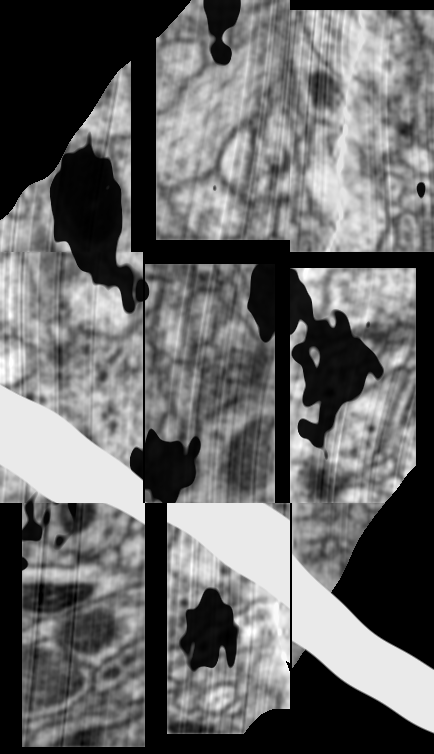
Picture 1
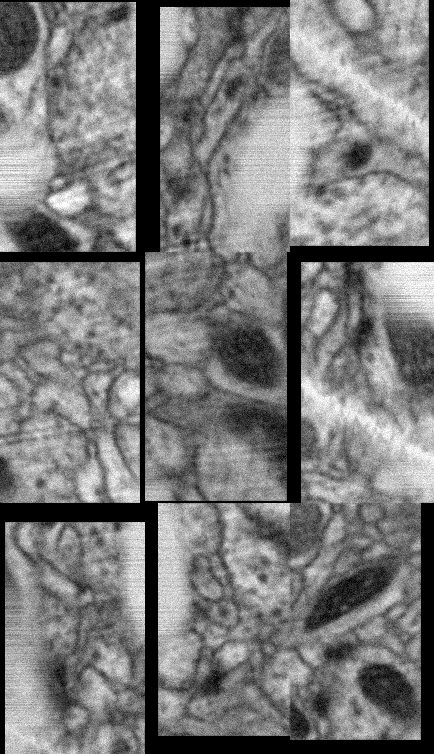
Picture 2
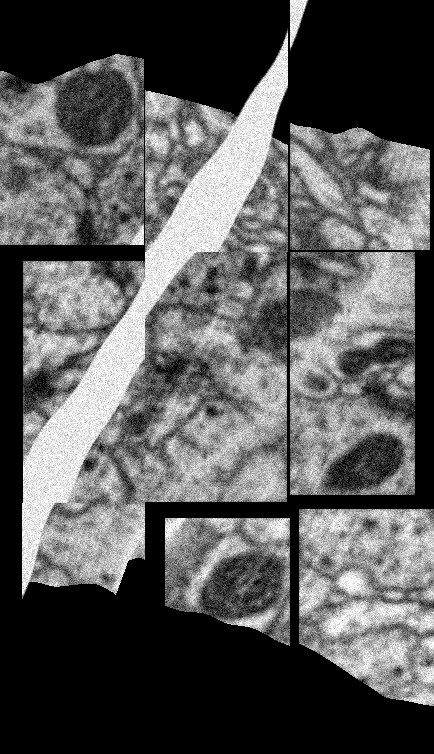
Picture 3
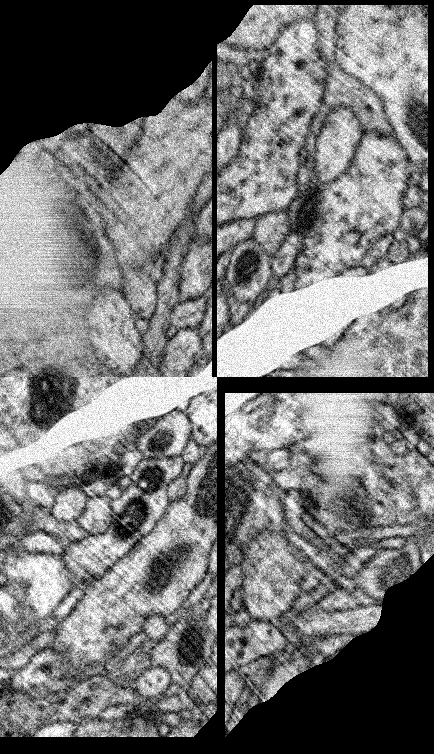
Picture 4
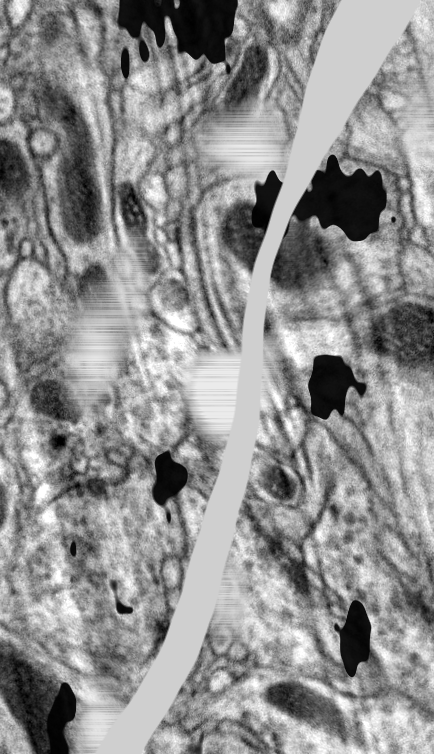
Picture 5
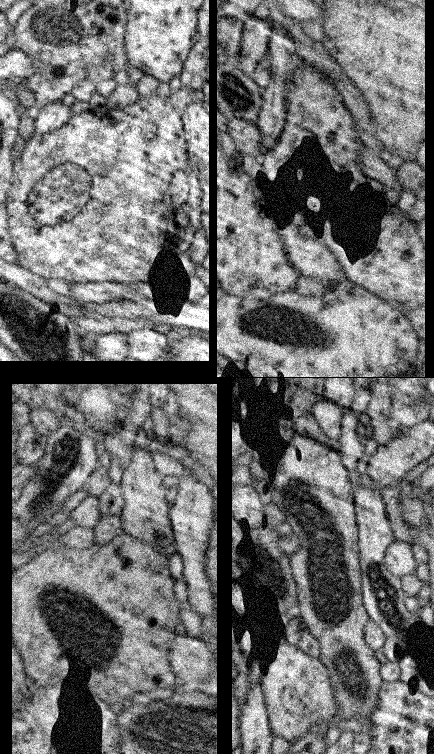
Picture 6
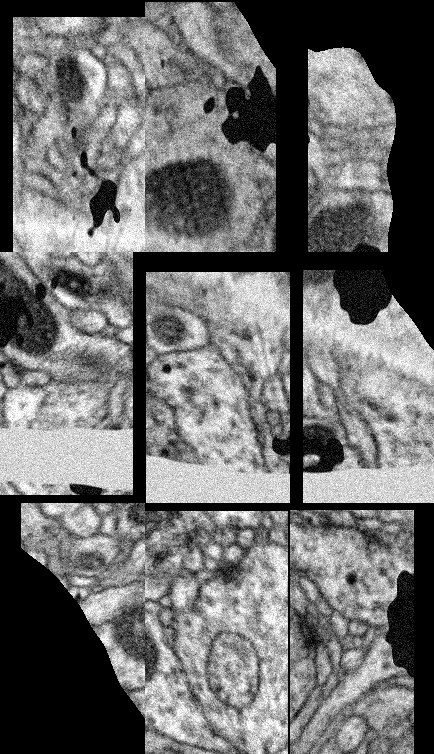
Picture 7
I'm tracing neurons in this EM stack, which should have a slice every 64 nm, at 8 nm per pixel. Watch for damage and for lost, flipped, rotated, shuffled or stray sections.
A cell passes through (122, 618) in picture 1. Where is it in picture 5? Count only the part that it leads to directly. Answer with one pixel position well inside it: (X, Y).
(171, 110)

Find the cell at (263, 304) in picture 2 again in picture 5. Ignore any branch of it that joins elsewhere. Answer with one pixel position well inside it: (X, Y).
(422, 272)

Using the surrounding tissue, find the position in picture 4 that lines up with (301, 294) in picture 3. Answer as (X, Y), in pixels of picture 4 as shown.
(237, 525)

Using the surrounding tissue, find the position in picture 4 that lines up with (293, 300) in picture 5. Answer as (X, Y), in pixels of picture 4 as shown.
(84, 373)

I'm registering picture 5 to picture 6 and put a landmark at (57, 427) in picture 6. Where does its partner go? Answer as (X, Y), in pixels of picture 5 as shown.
(248, 33)

